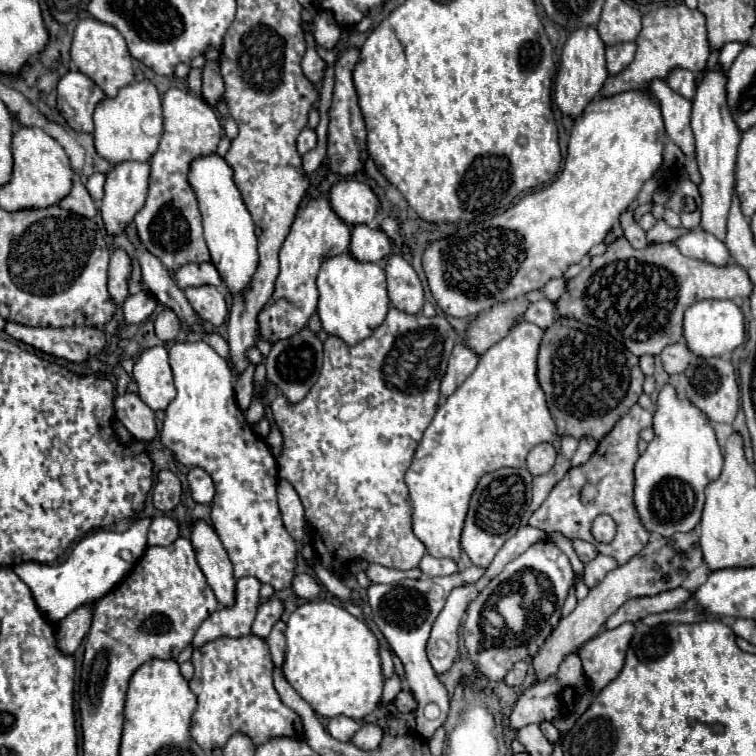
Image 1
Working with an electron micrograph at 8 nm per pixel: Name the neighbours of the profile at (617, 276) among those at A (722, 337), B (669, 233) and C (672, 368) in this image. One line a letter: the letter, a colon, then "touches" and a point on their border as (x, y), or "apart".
A: touches (684, 314)
B: touches (662, 242)
C: touches (670, 344)

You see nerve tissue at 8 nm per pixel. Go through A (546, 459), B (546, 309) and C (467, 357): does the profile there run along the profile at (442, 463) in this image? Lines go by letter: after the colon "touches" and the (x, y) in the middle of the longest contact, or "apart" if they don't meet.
A: touches (533, 447)
B: touches (532, 323)
C: touches (462, 382)

